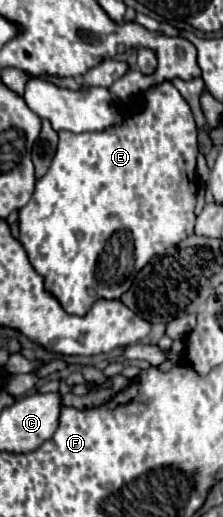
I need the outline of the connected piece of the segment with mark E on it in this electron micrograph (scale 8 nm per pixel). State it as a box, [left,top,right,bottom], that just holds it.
[19,82,199,316]

